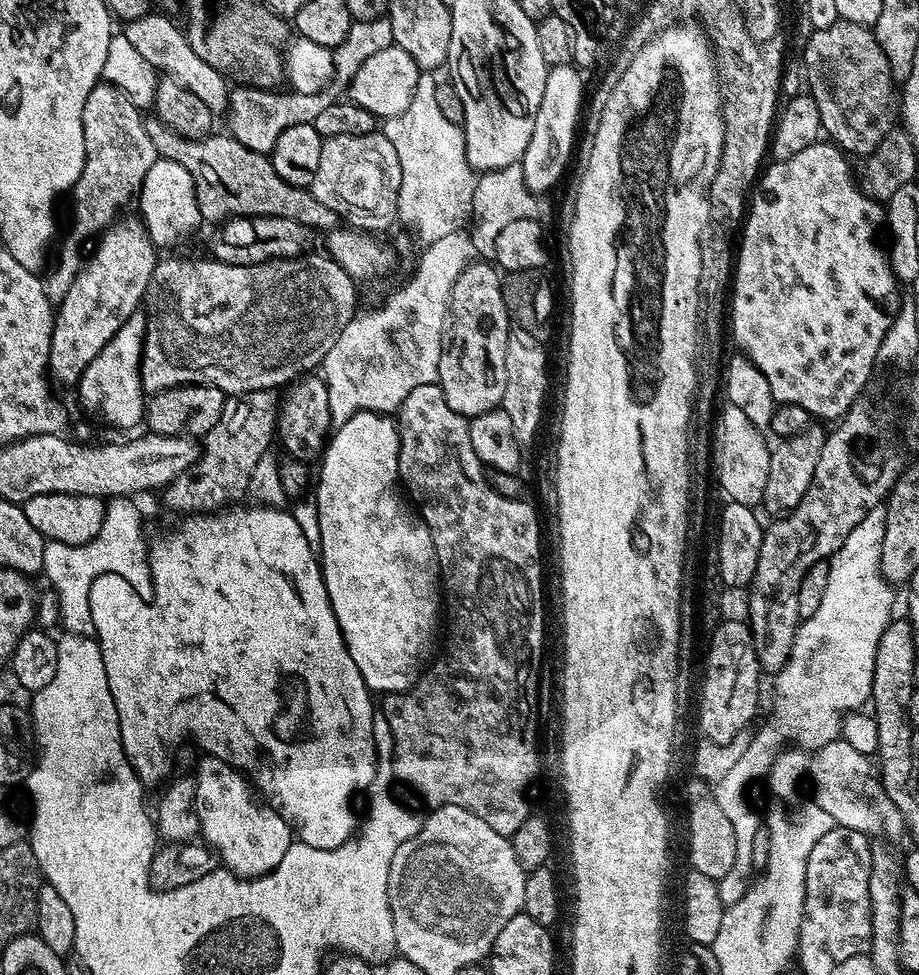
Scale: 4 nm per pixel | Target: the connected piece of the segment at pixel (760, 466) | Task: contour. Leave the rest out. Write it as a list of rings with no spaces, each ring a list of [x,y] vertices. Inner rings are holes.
[[[725,403],[714,424],[714,476],[720,479],[725,497],[734,502],[759,505],[766,490],[772,448],[764,441],[765,433],[750,422],[738,406]]]

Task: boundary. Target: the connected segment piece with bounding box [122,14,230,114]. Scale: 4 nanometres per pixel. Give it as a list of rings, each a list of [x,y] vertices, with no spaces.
[[[149,14],[137,20],[127,21],[122,28],[123,36],[129,40],[130,46],[134,46],[134,50],[138,50],[138,54],[142,54],[142,58],[146,58],[146,62],[150,62],[152,68],[167,74],[182,86],[186,86],[186,90],[191,90],[196,97],[202,98],[202,102],[206,102],[206,106],[210,106],[213,114],[223,113],[228,106],[230,91],[230,84],[224,81],[227,80],[225,73],[221,72],[219,68],[210,66],[210,62],[198,58],[198,54],[194,54],[185,29],[181,25],[179,28],[172,21],[171,15],[156,15]]]

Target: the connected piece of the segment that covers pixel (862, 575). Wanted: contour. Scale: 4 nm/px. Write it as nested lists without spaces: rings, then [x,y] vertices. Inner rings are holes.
[[[883,507],[870,510],[854,530],[850,530],[846,542],[838,546],[838,550],[828,561],[828,577],[826,590],[822,593],[822,602],[818,611],[810,614],[808,620],[801,620],[800,629],[796,632],[794,646],[790,658],[782,671],[775,673],[776,705],[772,708],[772,716],[776,724],[764,724],[760,733],[753,735],[749,742],[748,752],[742,754],[744,768],[740,770],[746,776],[746,791],[752,792],[758,782],[763,781],[772,769],[772,764],[781,752],[789,746],[801,750],[815,750],[830,742],[841,739],[842,718],[863,709],[872,699],[872,683],[874,682],[874,656],[878,654],[878,642],[886,630],[886,626],[894,619],[892,613],[893,585],[880,570],[882,558],[882,538],[886,534],[886,514]]]

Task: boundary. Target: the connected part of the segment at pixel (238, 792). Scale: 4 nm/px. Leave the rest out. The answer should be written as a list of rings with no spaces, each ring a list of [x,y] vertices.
[[[204,754],[199,757],[194,769],[196,781],[196,813],[200,819],[200,836],[203,843],[212,849],[219,863],[235,876],[251,878],[273,872],[282,862],[286,850],[294,843],[294,829],[254,791],[243,772],[232,768],[218,758]]]

